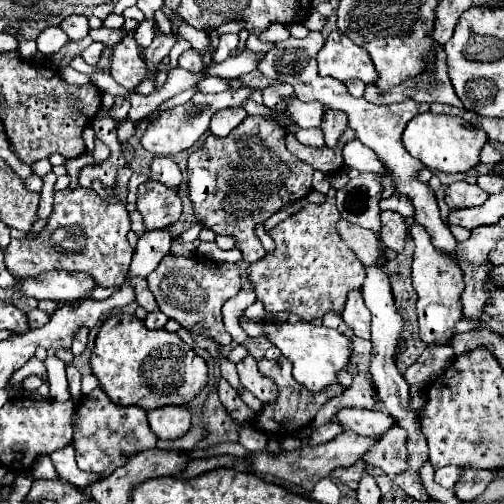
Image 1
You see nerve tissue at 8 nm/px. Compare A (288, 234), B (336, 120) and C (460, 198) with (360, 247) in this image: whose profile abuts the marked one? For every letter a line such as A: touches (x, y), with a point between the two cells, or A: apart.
A: touches (347, 245)
B: apart
C: apart

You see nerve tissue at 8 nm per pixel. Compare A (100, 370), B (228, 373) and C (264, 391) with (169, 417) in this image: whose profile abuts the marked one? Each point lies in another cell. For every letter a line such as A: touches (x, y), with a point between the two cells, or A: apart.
A: touches (167, 405)
B: apart
C: apart

